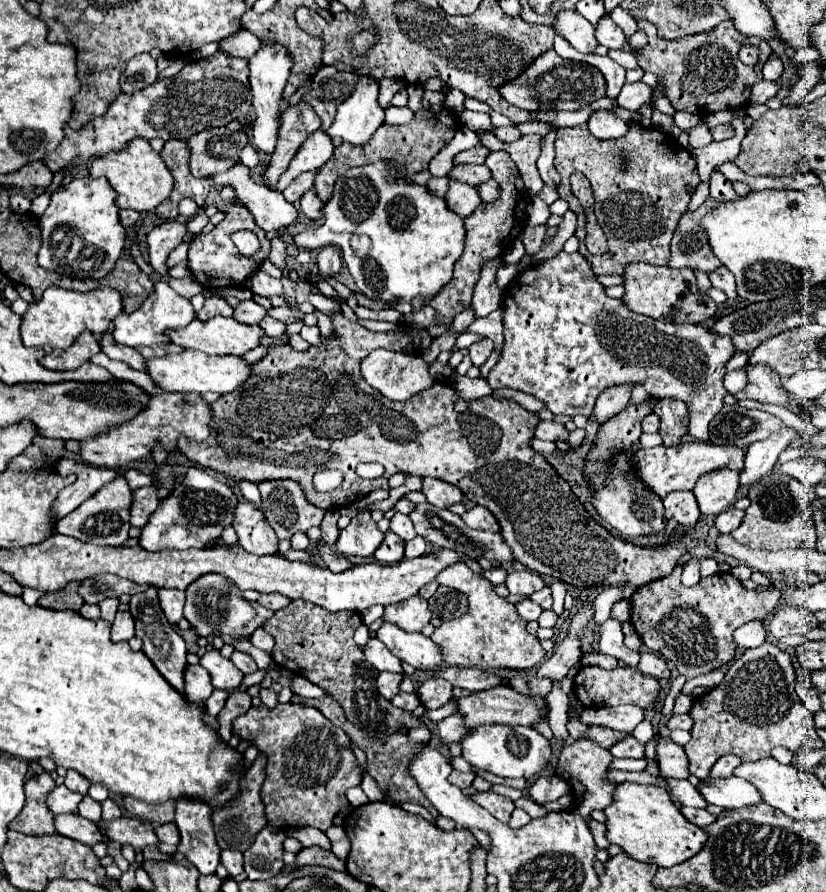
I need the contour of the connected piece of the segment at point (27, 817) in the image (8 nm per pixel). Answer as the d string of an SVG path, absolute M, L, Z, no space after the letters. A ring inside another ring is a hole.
M46 772L30 778L24 786L24 792L26 792L24 810L10 824L10 830L34 834L34 836L56 834L56 826L54 826L56 816L50 812L50 808L46 804L46 798L54 790L54 786L56 786L54 780Z

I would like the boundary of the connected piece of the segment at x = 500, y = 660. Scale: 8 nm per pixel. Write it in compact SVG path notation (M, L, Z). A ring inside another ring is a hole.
M450 566L438 574L438 584L450 586L468 598L468 612L456 620L450 620L436 628L432 640L442 648L444 662L450 666L474 666L474 668L514 668L530 670L546 656L536 636L526 632L526 620L518 616L518 610L506 598L494 592L494 584L484 576L474 574L468 566Z

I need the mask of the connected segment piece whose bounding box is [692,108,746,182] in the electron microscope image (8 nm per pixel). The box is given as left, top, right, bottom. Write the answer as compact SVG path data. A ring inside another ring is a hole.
M744 108L736 110L738 116L732 122L732 126L736 130L736 136L732 136L732 138L728 138L724 142L712 142L712 144L708 144L704 148L696 148L692 152L694 158L696 158L696 162L698 162L698 174L700 174L700 180L702 182L708 182L710 180L710 174L716 168L716 164L734 162L734 158L740 154L740 150L742 150L740 148L740 142L746 136L746 128L744 128L742 118L740 118L744 112L746 112Z

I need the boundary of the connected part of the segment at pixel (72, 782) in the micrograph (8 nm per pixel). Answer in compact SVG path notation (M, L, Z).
M68 770L64 784L66 784L66 788L70 788L74 792L80 792L80 794L86 794L88 788L90 788L90 782L82 774L78 774L74 770Z

